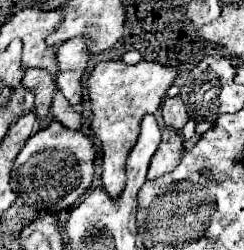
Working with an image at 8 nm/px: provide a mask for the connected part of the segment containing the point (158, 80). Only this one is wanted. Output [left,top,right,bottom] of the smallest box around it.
[89,60,177,200]

